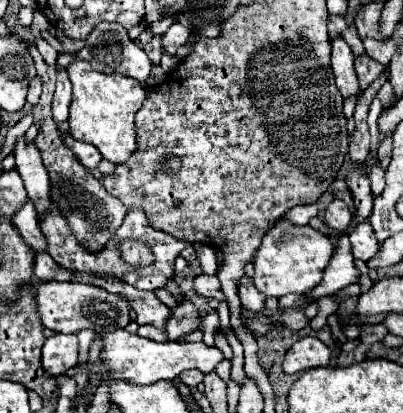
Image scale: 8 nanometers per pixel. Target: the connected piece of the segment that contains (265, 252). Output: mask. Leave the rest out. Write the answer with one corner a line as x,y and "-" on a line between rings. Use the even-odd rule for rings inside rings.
281,219
267,229
257,253
253,255
253,265
255,265
253,283
267,297
283,297
289,293
303,295
321,281
321,275
331,255
333,255
333,243
327,235
315,231
309,225
299,227
287,219
-
291,233
305,233
305,235
291,235

